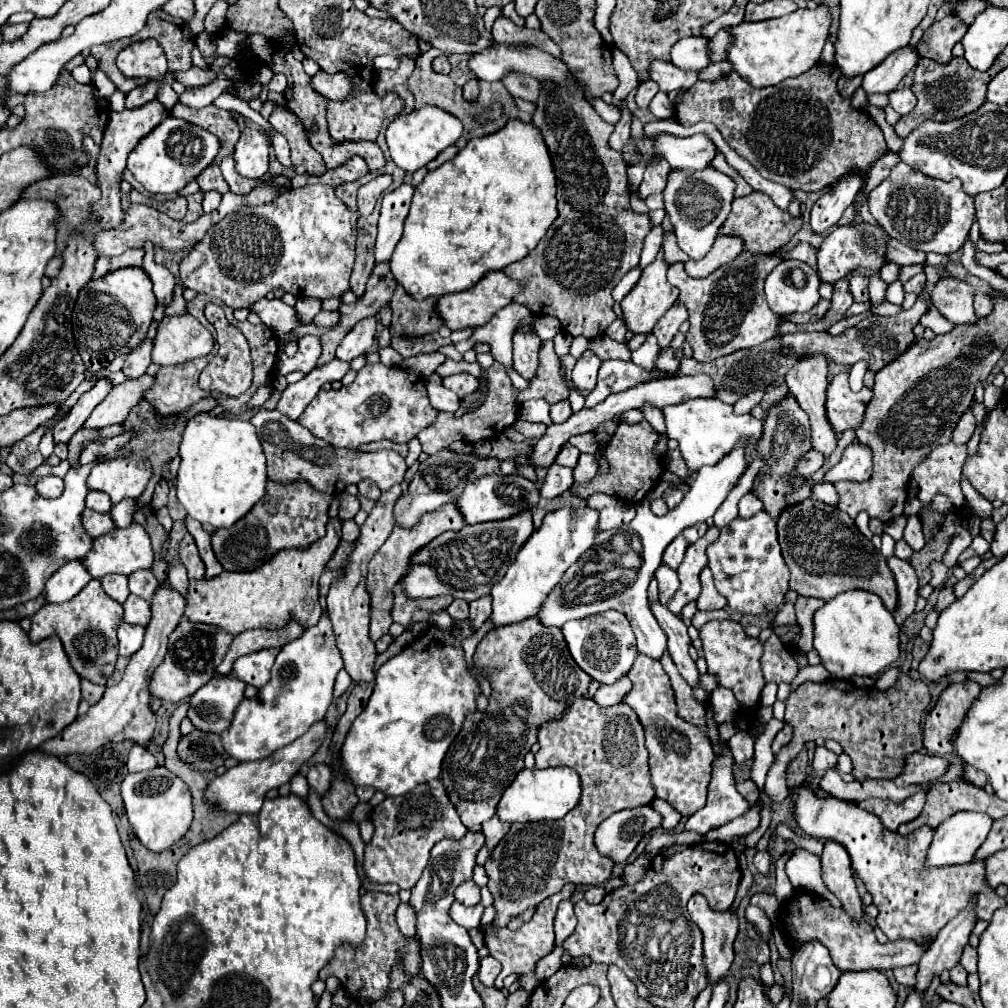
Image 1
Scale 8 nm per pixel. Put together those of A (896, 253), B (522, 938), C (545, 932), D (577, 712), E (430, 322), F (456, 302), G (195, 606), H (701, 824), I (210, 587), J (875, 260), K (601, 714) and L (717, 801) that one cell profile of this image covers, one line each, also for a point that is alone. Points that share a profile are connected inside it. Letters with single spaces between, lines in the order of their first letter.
A
B C
D K
E
F
G I
H L
J

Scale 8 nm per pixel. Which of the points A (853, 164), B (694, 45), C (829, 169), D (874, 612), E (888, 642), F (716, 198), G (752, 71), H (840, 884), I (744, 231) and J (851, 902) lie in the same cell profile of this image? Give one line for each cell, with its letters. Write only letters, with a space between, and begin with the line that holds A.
A C
B
D E
F
G
H J
I

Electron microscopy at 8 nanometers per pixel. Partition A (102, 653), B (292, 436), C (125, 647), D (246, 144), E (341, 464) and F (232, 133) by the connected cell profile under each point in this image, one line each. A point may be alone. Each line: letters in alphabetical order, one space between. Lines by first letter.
A
B E
C
D
F

